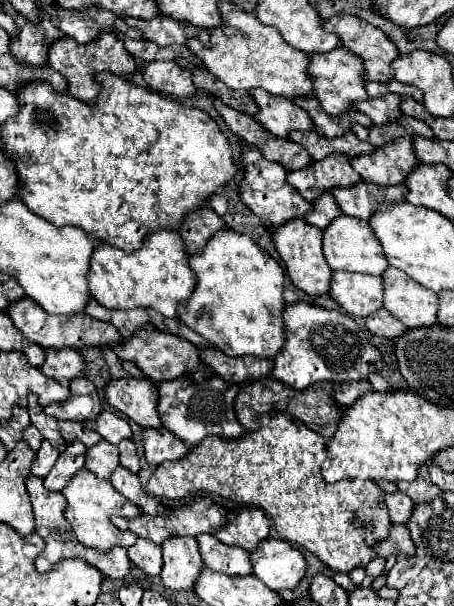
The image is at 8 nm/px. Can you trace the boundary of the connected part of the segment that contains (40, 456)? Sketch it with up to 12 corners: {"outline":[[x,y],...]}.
{"outline":[[47,440],[35,452],[31,474],[43,478],[59,452]]}

